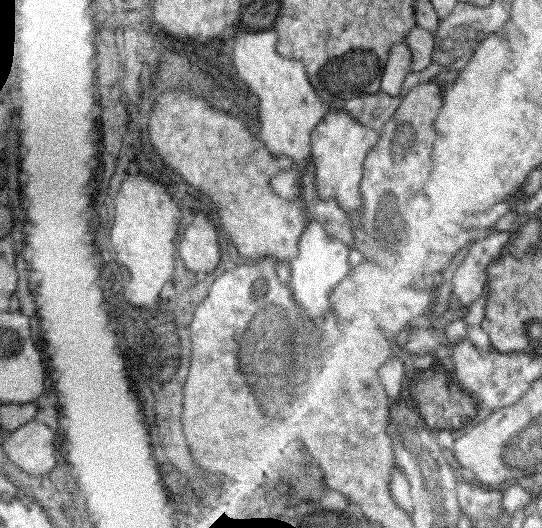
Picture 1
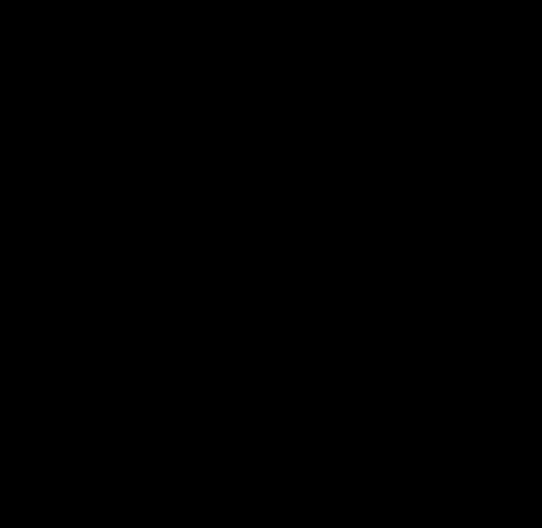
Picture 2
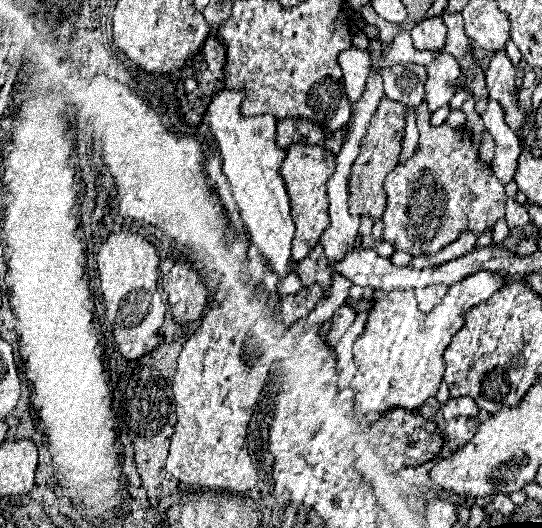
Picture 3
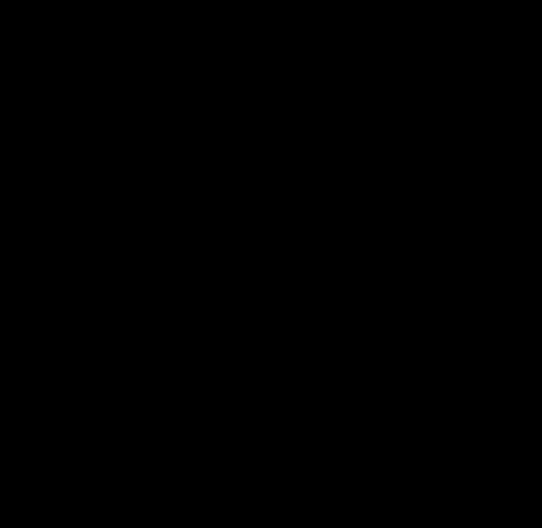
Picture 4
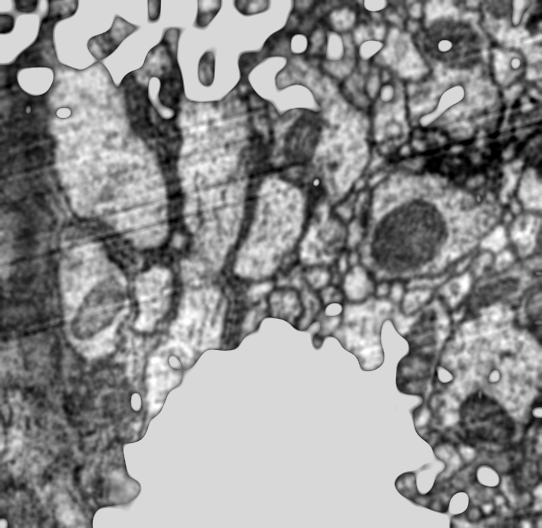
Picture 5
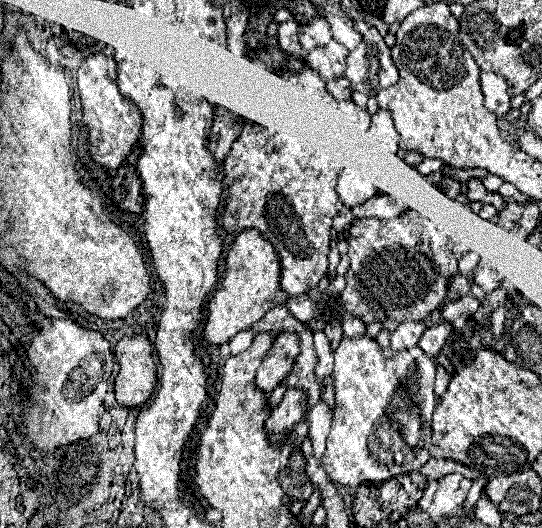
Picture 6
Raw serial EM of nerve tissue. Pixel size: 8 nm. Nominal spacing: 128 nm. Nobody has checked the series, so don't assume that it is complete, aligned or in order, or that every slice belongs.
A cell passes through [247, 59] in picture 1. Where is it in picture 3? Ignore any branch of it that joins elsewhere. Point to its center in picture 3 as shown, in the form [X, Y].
[251, 159]

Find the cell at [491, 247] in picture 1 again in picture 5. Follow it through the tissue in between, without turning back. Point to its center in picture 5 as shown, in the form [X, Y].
[414, 300]

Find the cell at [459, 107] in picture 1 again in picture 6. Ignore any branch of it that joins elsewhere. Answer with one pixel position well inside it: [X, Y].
[401, 268]

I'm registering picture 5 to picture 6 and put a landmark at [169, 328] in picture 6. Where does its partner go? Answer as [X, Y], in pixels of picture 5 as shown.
[183, 269]

